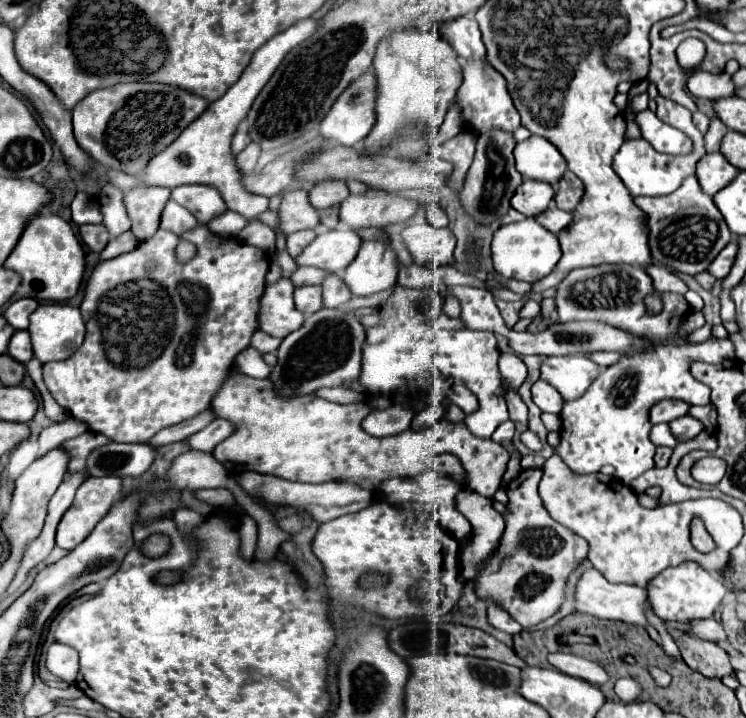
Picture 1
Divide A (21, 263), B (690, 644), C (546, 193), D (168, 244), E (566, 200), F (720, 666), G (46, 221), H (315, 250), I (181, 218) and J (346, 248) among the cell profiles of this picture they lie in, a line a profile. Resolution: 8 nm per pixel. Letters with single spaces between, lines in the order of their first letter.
A G
B F
C
D
E
H J
I

